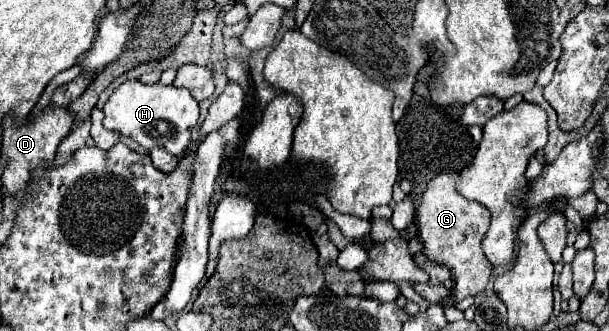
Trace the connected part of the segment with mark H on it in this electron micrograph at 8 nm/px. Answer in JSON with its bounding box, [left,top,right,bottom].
[106,80,200,156]

